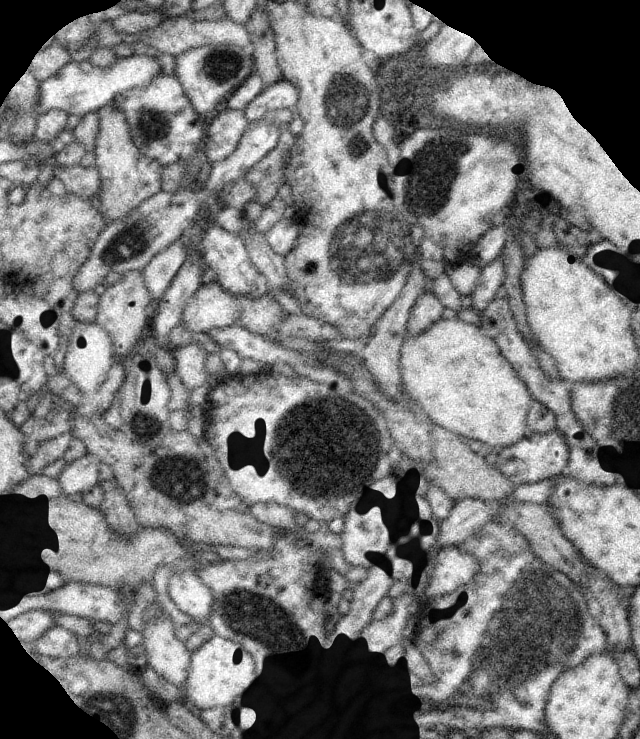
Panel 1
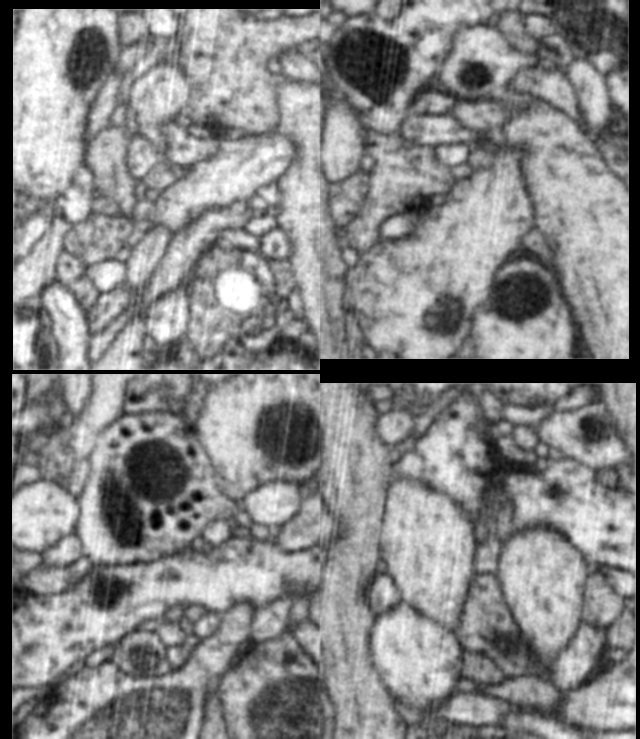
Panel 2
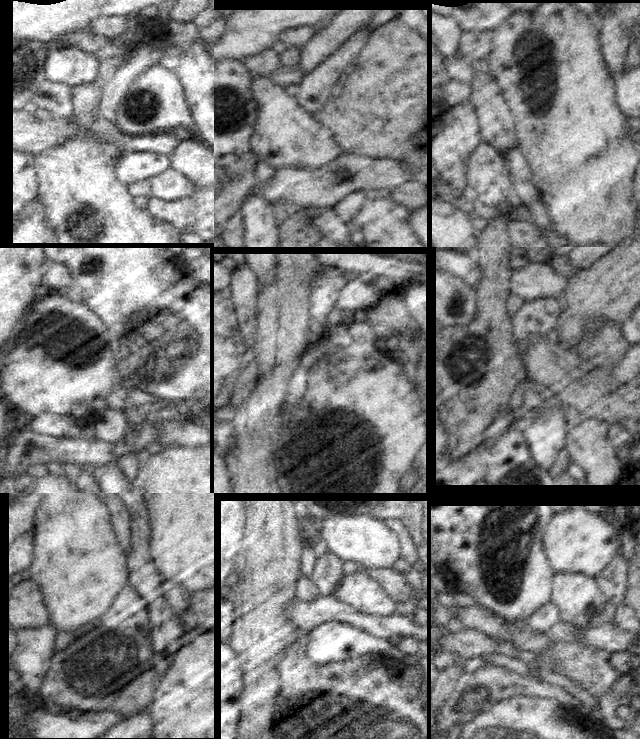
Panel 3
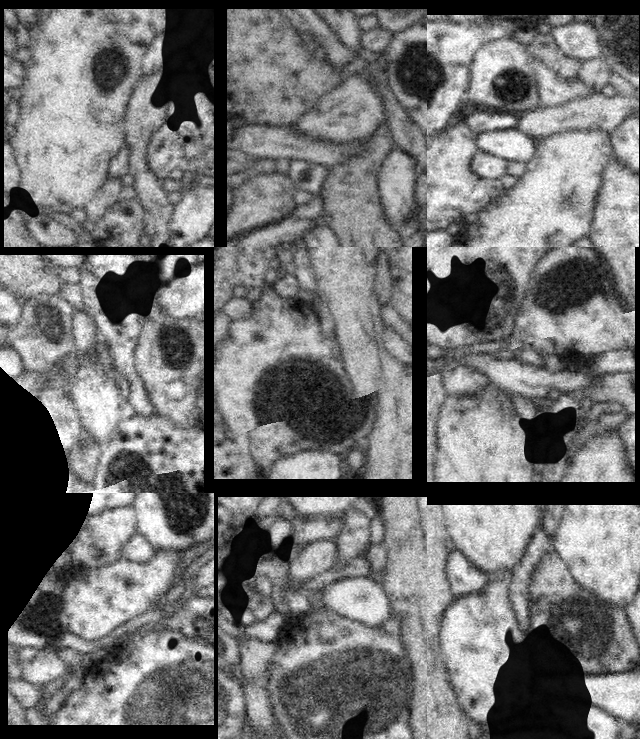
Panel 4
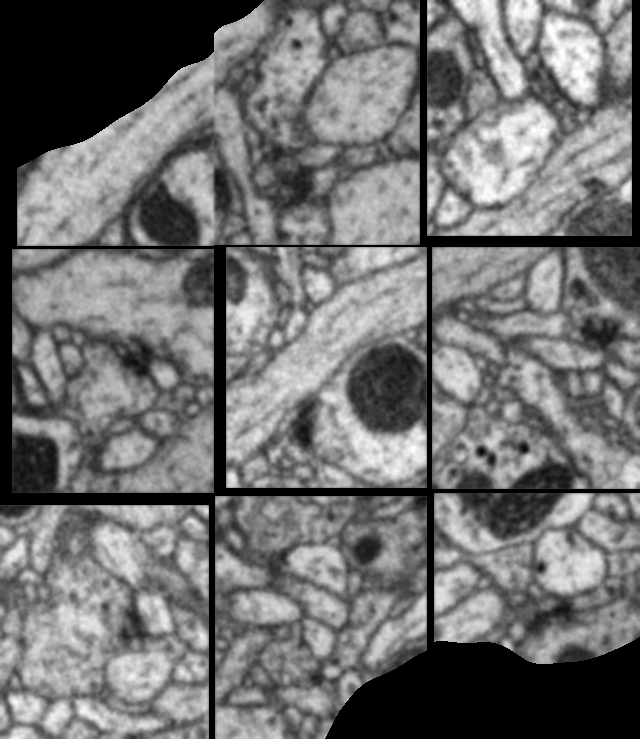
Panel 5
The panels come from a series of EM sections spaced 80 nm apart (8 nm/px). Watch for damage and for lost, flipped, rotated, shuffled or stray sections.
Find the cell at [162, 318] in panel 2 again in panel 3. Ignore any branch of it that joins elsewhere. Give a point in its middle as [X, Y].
[447, 299]

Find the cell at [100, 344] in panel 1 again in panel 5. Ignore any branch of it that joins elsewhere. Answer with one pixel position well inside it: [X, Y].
[259, 606]

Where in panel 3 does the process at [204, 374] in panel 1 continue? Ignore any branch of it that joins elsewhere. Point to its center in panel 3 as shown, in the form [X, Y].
[356, 295]

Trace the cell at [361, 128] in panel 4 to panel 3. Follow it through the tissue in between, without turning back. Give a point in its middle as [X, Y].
[285, 134]

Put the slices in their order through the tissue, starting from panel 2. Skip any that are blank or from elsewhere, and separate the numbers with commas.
2, 5, 4, 3, 1

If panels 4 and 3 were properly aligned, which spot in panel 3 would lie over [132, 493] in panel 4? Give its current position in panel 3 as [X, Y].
[553, 555]

